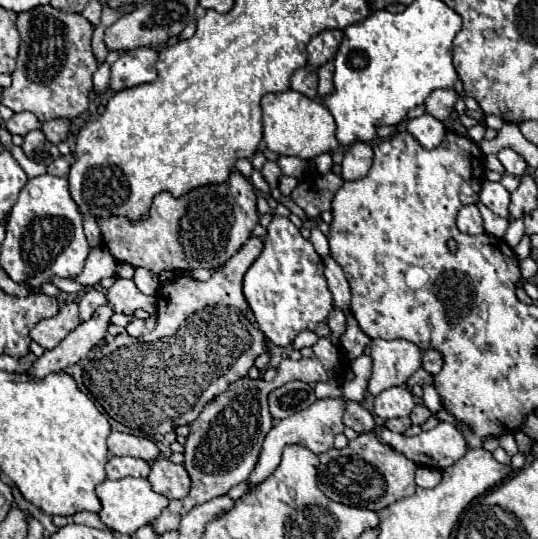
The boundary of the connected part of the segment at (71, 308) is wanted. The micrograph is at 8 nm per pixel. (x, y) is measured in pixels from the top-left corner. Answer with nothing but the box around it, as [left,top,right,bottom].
[30,303,80,349]

